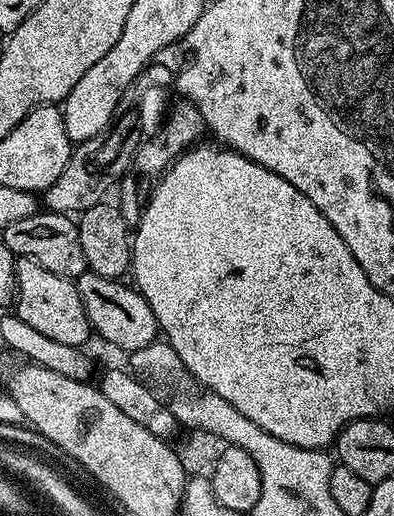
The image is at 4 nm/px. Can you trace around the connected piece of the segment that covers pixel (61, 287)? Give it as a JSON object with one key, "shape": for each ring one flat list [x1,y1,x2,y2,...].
{"shape":[[19,257,16,260,16,315,40,331,40,335,48,335,48,339,56,339,56,343,68,343,68,347,82,347,92,337,90,320,84,311,84,299,80,299,77,284,71,278,52,275,40,267,40,263,32,263,32,259]]}

